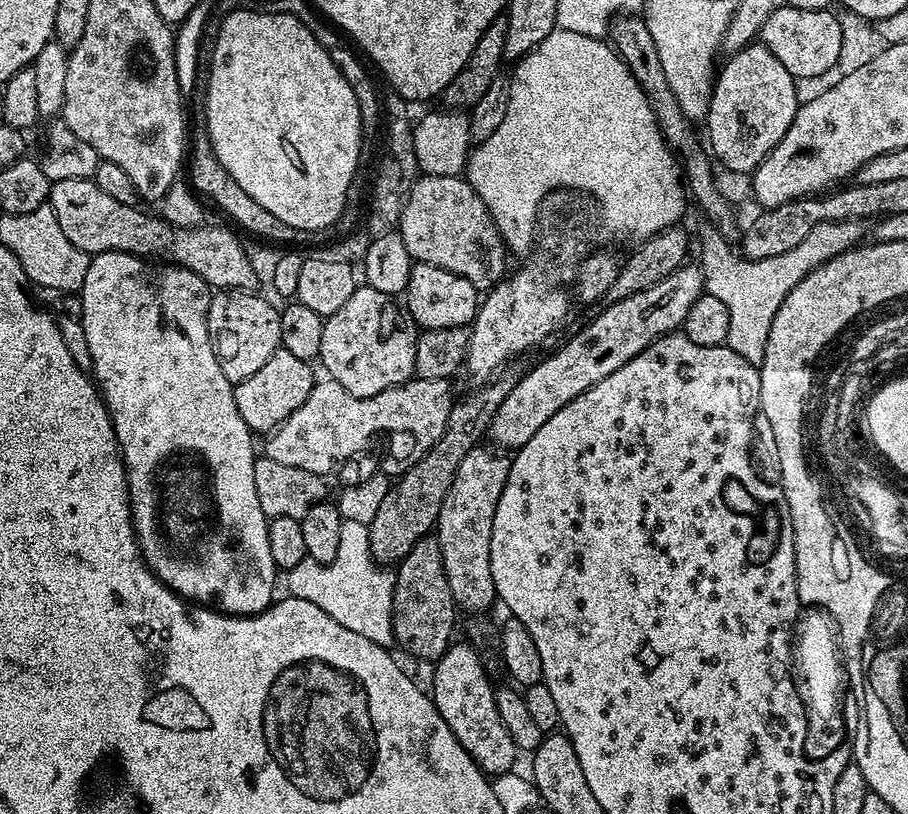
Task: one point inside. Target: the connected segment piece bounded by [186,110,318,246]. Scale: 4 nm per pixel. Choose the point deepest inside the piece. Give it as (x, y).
(209, 179)

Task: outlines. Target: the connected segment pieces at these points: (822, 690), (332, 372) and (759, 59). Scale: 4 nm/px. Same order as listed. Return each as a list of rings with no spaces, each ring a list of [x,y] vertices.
[[[808,608],[797,617],[793,635],[793,680],[807,712],[806,742],[803,750],[809,760],[829,757],[834,750],[843,747],[848,738],[847,715],[840,710],[840,666],[835,648],[838,639],[836,622],[824,609]]]
[[[367,286],[357,287],[354,294],[350,294],[350,298],[338,309],[334,314],[330,314],[324,321],[324,329],[322,330],[322,340],[320,353],[318,355],[319,362],[324,363],[324,368],[331,379],[337,380],[350,394],[354,394],[358,398],[370,398],[374,394],[382,394],[382,390],[390,390],[394,386],[404,384],[414,376],[414,346],[416,345],[417,329],[414,327],[411,319],[396,305],[397,301],[391,296],[382,294],[378,290]]]
[[[759,42],[747,44],[741,52],[733,52],[725,60],[728,61],[724,69],[721,72],[719,69],[714,76],[706,117],[706,144],[719,167],[721,164],[732,172],[751,174],[772,153],[774,146],[782,142],[782,134],[794,122],[798,107],[797,81],[770,54],[768,47]]]

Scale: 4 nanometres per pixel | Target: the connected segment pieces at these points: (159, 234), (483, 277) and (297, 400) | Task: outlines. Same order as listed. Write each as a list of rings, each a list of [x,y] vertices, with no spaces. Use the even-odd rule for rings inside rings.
[[[95,179],[55,181],[47,204],[53,208],[63,233],[78,250],[89,254],[128,252],[141,258],[159,258],[198,274],[213,290],[251,292],[257,287],[256,268],[240,245],[241,237],[231,227],[219,228],[205,222],[198,228],[175,228],[159,215],[143,212],[136,204],[123,204],[110,198],[110,194],[98,190]]]
[[[425,176],[419,177],[420,181],[413,186],[412,189],[407,189],[406,199],[403,201],[400,210],[400,221],[398,225],[398,231],[402,242],[406,242],[406,250],[412,255],[413,261],[421,264],[433,264],[434,266],[442,266],[442,270],[450,270],[454,274],[458,274],[462,278],[466,278],[466,282],[470,282],[477,290],[491,290],[501,283],[502,277],[500,276],[504,272],[504,256],[506,257],[506,249],[504,247],[504,240],[500,236],[500,232],[494,226],[494,222],[490,218],[490,214],[486,210],[486,206],[482,202],[482,198],[470,185],[467,179],[460,176]]]
[[[283,347],[277,348],[256,373],[235,385],[234,402],[238,406],[238,414],[242,414],[242,422],[246,422],[246,426],[256,434],[267,434],[286,422],[286,418],[290,418],[290,414],[294,414],[310,394],[314,383],[311,367],[313,365],[309,361],[296,358]]]

